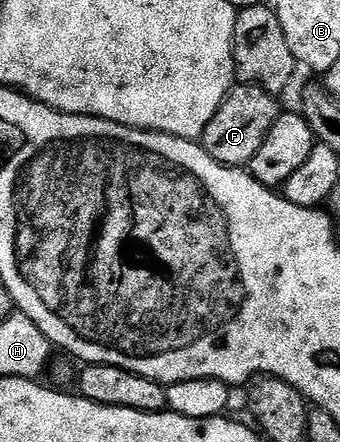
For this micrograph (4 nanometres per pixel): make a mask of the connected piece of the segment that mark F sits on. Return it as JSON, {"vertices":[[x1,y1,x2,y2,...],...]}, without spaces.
{"vertices":[[237,83,229,92,228,97,218,106,218,114,210,118,210,126,206,126,202,137,202,146,210,158,220,164,227,164,230,168,247,166,258,154,262,142,266,142,266,134,280,117,281,105,276,105,277,97,256,84]]}

